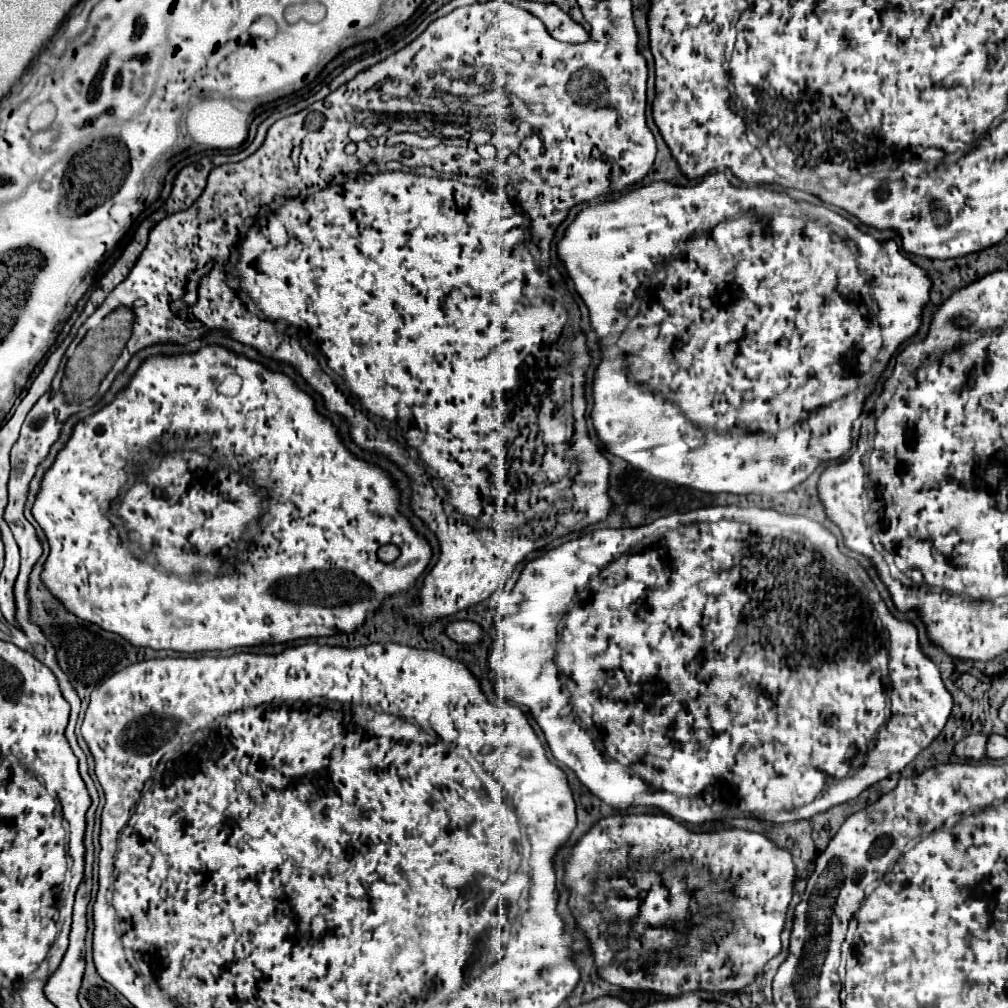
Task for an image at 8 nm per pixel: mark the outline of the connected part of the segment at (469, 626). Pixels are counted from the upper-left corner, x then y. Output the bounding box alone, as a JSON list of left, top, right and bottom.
[444,621,482,643]

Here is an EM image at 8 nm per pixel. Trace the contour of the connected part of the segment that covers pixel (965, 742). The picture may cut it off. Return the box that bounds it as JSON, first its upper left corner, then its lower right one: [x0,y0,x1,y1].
[954,735,986,761]

